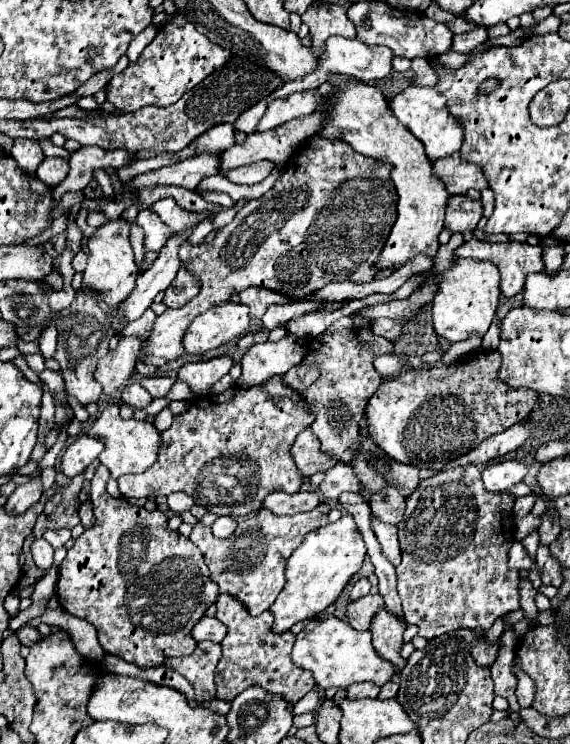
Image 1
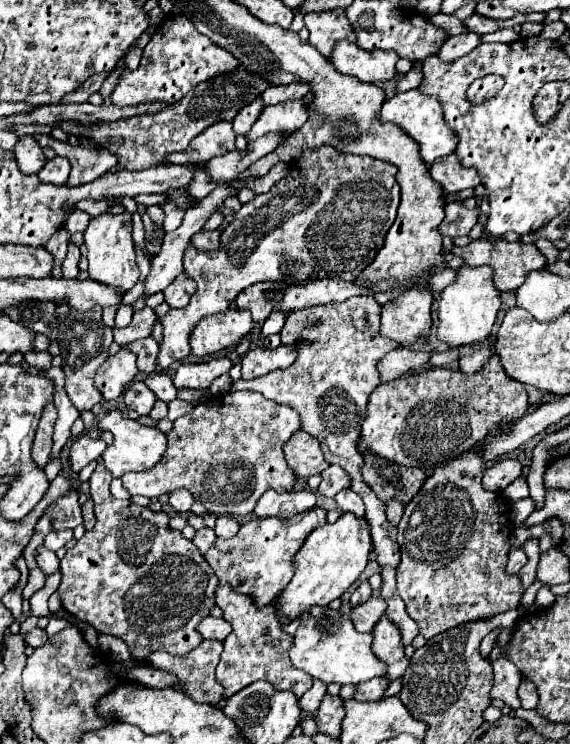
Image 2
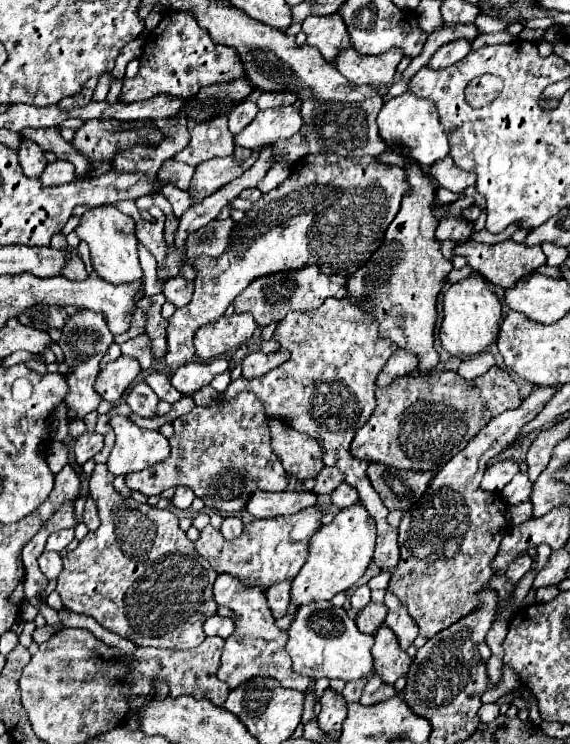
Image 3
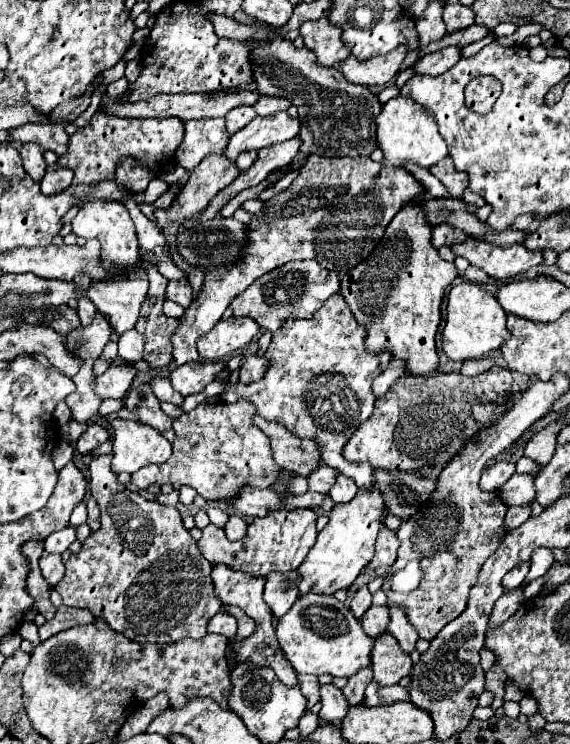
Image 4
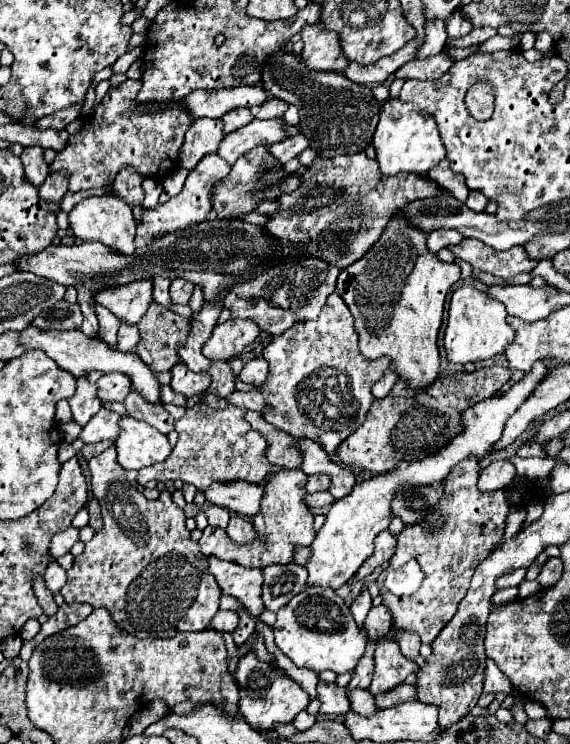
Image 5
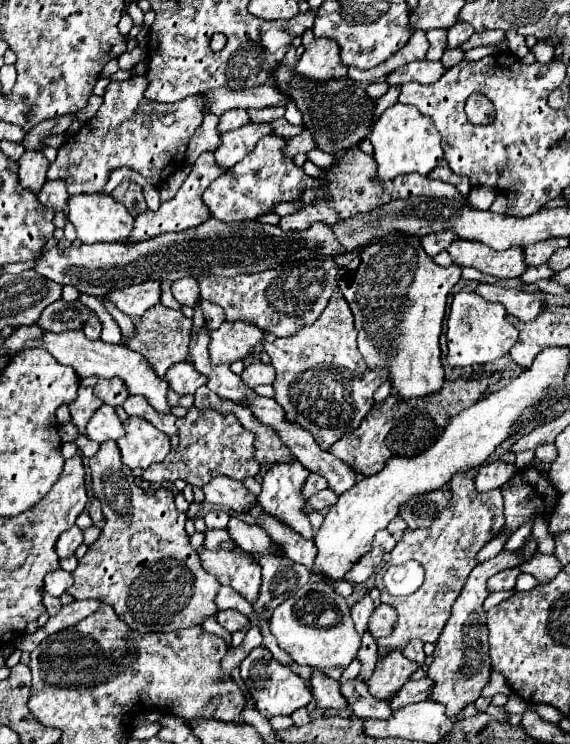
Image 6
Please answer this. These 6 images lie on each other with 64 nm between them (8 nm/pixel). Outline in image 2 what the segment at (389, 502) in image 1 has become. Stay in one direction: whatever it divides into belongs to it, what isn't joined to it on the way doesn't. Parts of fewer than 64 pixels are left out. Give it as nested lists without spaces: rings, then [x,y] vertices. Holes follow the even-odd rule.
[[[398,502],[386,504],[386,516],[388,516],[388,522],[390,522],[392,526],[398,526],[398,522],[400,522],[400,518],[402,518],[402,512],[404,512],[404,506],[402,506],[402,504],[398,504]]]

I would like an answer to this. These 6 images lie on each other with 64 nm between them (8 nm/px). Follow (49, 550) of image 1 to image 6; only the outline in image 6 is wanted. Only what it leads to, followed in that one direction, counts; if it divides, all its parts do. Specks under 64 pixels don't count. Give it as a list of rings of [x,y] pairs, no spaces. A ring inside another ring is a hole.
[[[58,570],[58,572],[50,572],[50,576],[46,576],[44,580],[44,590],[50,596],[62,596],[70,586],[74,584],[72,574],[66,570]]]

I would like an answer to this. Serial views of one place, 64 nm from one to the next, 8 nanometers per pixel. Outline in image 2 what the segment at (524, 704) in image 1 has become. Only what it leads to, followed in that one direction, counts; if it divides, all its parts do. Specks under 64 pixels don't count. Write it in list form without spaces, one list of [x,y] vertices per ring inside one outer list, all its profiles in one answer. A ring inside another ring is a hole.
[[[522,678],[522,684],[518,687],[518,696],[520,696],[521,707],[523,708],[536,708],[538,706],[538,694],[536,694],[536,686]]]

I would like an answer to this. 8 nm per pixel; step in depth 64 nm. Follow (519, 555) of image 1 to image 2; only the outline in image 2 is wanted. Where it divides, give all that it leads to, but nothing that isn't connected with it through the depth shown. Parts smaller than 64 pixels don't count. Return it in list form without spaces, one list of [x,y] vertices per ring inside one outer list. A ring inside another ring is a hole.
[[[514,548],[514,552],[510,552],[508,556],[508,564],[506,564],[506,572],[508,574],[518,574],[528,562],[528,556],[524,554],[522,548]]]

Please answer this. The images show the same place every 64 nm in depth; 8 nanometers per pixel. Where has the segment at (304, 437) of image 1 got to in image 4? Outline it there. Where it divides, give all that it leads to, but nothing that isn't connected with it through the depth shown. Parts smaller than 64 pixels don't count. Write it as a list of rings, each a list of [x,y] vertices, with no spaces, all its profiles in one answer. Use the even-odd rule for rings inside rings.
[[[254,414],[252,422],[270,438],[272,458],[280,468],[300,476],[308,476],[312,470],[318,468],[320,452],[312,440],[302,440],[290,434],[286,428],[262,420],[262,416],[258,414]]]

